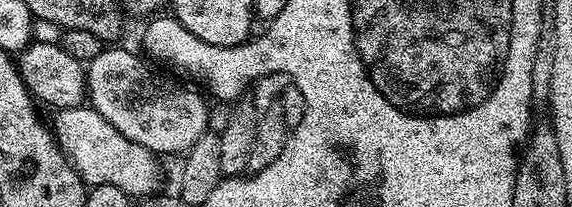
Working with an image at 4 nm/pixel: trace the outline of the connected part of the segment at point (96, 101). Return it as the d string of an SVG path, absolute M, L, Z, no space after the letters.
M103 48L95 60L87 63L88 105L97 110L103 120L119 128L127 140L143 144L143 148L158 156L184 155L195 140L210 129L211 107L205 103L206 95L176 77L164 78L156 74L152 70L154 67L140 53L113 49L117 48Z

